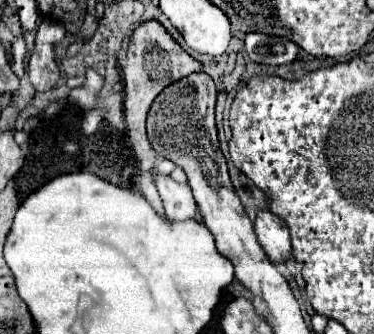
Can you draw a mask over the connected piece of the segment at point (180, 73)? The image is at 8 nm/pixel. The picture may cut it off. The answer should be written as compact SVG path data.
M143 22L139 24L129 40L129 48L127 48L127 60L125 60L125 68L121 66L121 76L125 82L125 124L126 133L130 142L130 148L139 167L144 171L149 171L155 166L157 154L151 148L147 134L145 134L145 118L147 118L149 108L153 104L153 100L173 82L199 72L201 70L201 62L191 58L167 32L165 28L155 22Z

